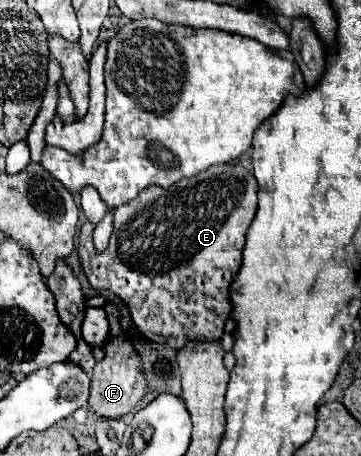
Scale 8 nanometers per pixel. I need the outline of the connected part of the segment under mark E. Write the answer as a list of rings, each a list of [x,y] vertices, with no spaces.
[[[224,164],[224,166],[212,166],[208,168],[206,172],[202,172],[200,176],[194,176],[192,182],[188,180],[188,192],[186,192],[186,180],[180,180],[176,182],[172,188],[146,188],[140,196],[136,196],[132,202],[128,204],[122,204],[120,208],[116,208],[114,212],[114,234],[110,238],[110,244],[104,252],[94,252],[92,248],[92,242],[84,244],[82,246],[82,236],[80,236],[80,244],[78,244],[78,258],[80,258],[80,264],[82,264],[82,270],[90,282],[90,286],[94,290],[108,290],[112,292],[114,296],[118,296],[130,310],[130,318],[132,318],[132,324],[136,326],[136,330],[146,338],[146,340],[152,340],[156,344],[162,344],[162,346],[170,346],[174,350],[180,350],[180,348],[186,348],[188,344],[208,344],[208,342],[218,342],[222,332],[224,332],[224,322],[228,318],[228,312],[230,312],[230,298],[228,298],[228,286],[234,278],[234,274],[238,272],[240,268],[240,262],[242,262],[242,248],[244,248],[244,242],[246,242],[246,230],[256,214],[256,194],[258,194],[258,184],[256,184],[256,178],[252,172],[248,172],[246,168],[242,168],[240,164]]]

